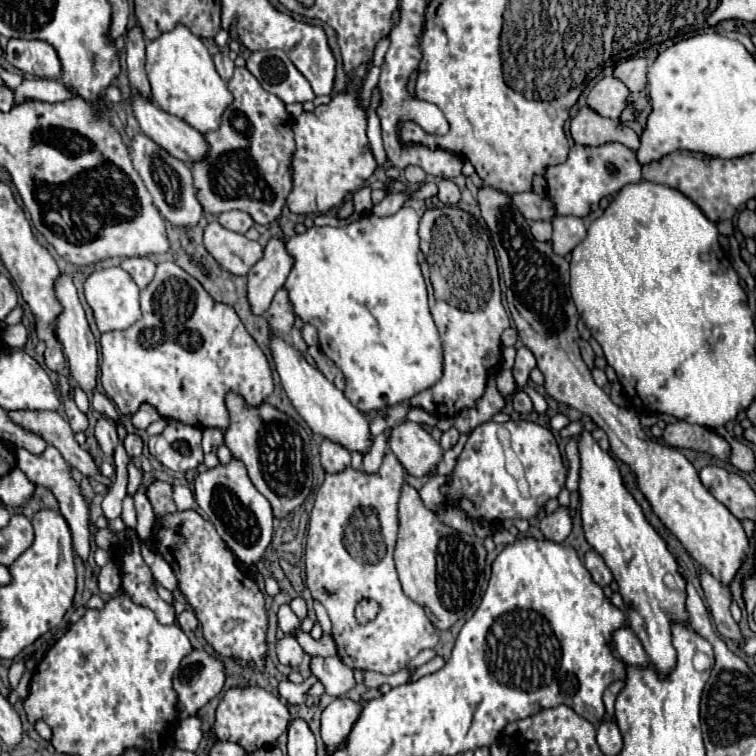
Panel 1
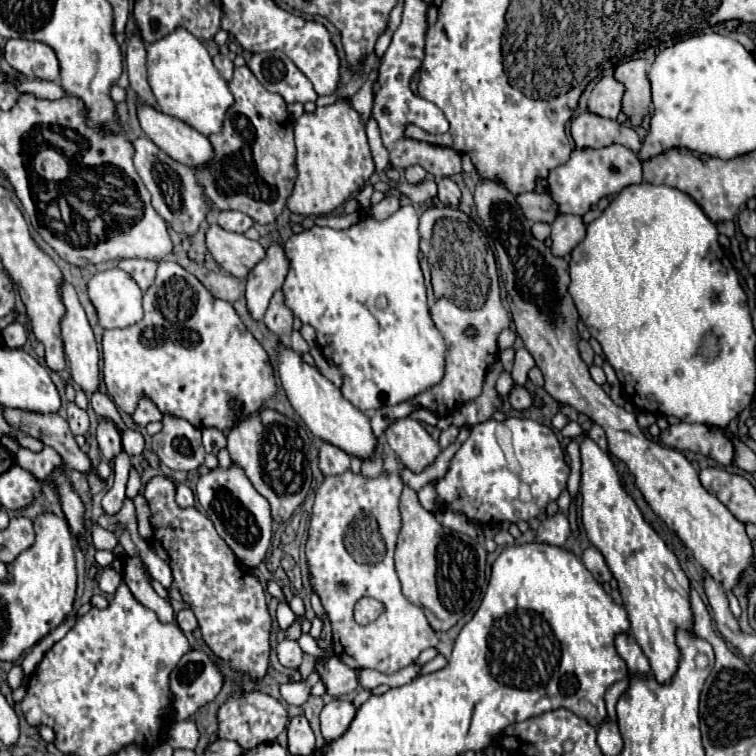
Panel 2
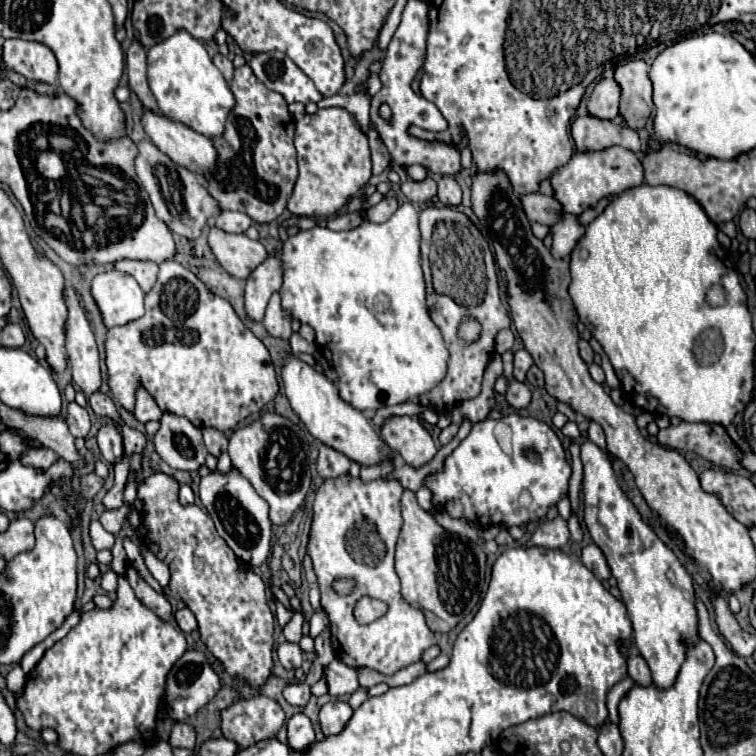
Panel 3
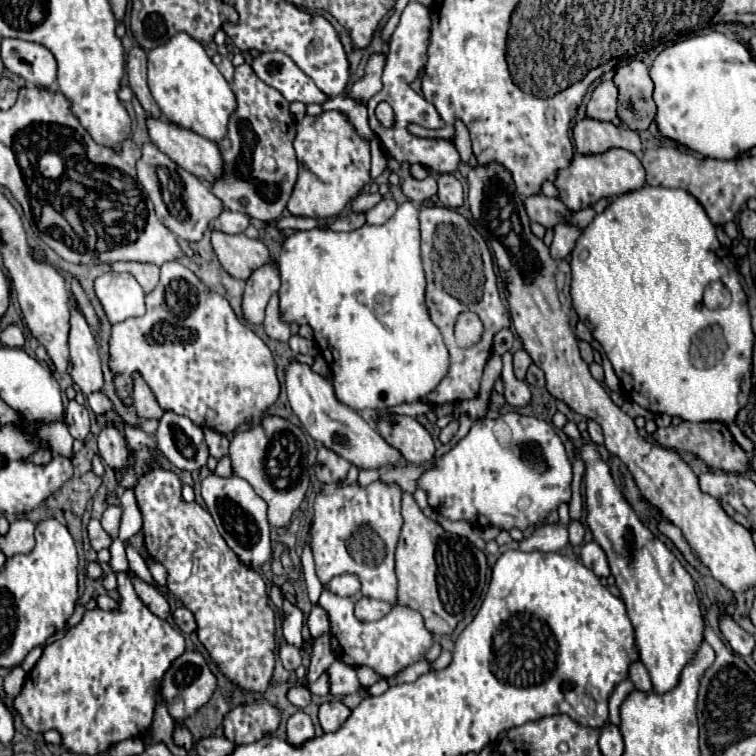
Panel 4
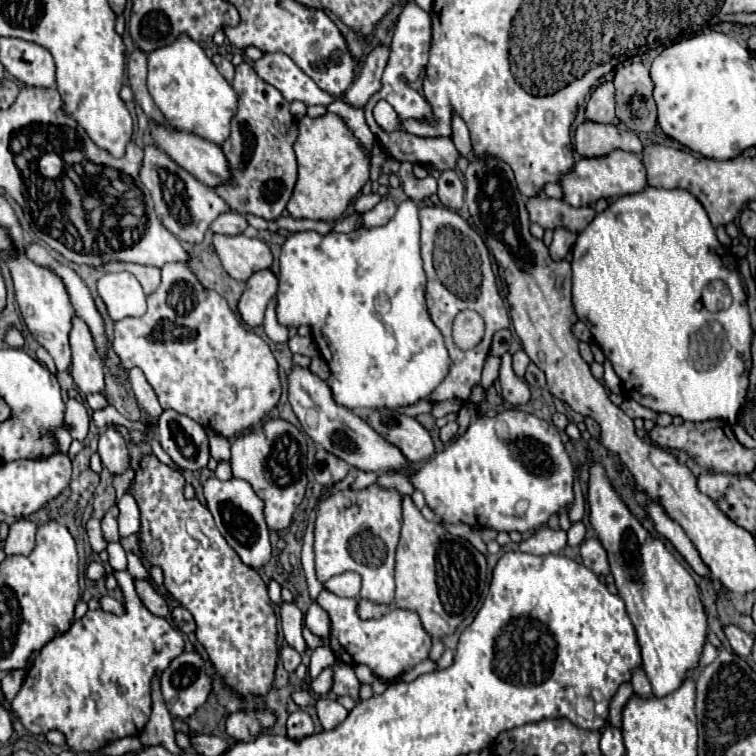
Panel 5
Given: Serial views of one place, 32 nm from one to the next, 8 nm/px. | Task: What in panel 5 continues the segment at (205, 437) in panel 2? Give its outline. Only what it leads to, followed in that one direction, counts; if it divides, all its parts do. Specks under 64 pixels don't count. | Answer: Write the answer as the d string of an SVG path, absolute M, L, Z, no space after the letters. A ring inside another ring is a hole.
M210 428L206 430L206 434L208 434L208 444L210 444L212 458L218 460L218 462L220 460L228 460L230 458L230 440L220 436L220 434L216 434L216 432L212 432Z

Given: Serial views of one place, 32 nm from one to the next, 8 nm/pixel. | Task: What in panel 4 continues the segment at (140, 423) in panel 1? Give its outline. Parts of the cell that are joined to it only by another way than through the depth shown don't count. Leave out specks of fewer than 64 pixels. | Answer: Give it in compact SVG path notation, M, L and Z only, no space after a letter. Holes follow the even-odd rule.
M134 374L134 404L136 404L136 414L142 420L148 420L148 418L158 420L164 412L158 406L158 402L156 402L154 394L150 392L150 388L144 384L144 380L138 374Z

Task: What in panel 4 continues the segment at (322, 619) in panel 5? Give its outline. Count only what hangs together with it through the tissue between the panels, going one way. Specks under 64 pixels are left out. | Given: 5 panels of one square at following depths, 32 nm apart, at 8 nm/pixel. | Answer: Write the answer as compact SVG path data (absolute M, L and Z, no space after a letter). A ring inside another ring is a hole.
M314 606L310 616L308 616L308 628L310 628L310 634L312 636L320 636L322 632L330 630L330 624L328 624L328 614L320 608L320 606Z

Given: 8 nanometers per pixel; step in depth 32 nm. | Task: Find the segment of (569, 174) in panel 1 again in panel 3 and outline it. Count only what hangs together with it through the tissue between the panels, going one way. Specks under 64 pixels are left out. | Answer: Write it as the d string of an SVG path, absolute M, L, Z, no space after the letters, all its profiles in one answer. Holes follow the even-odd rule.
M610 146L596 152L574 152L570 162L562 168L556 168L556 172L552 172L550 176L554 198L562 204L562 210L566 214L576 214L576 216L596 206L600 198L620 194L626 188L640 186L642 182L644 174L638 156L622 146Z

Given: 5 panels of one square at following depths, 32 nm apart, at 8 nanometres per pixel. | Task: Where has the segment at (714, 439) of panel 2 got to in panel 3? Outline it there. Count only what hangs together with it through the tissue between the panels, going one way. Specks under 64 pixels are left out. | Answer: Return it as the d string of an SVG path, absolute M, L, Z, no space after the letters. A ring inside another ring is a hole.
M680 422L678 426L668 426L658 432L658 442L662 446L672 446L676 450L692 450L700 454L702 458L710 460L716 466L722 468L740 468L740 450L738 446L730 440L726 430L718 424L690 424L690 422Z

